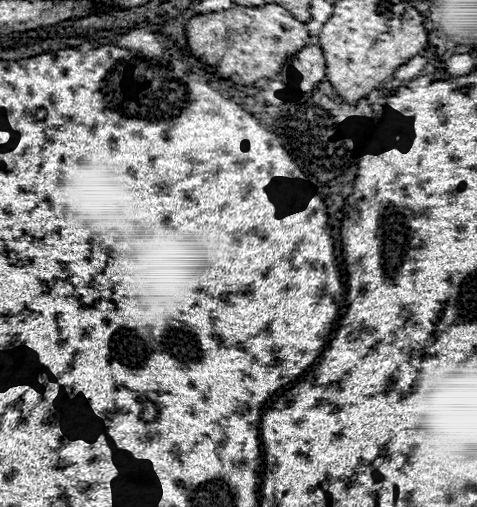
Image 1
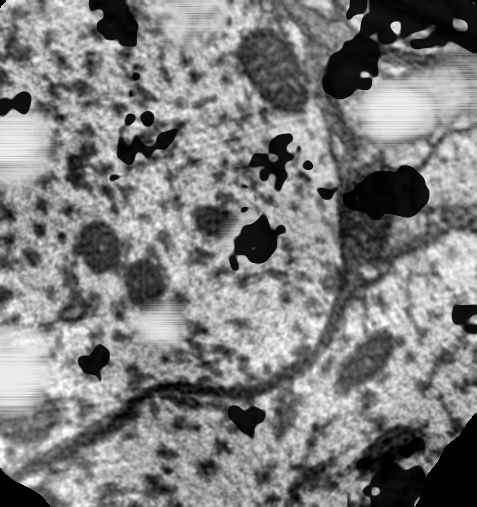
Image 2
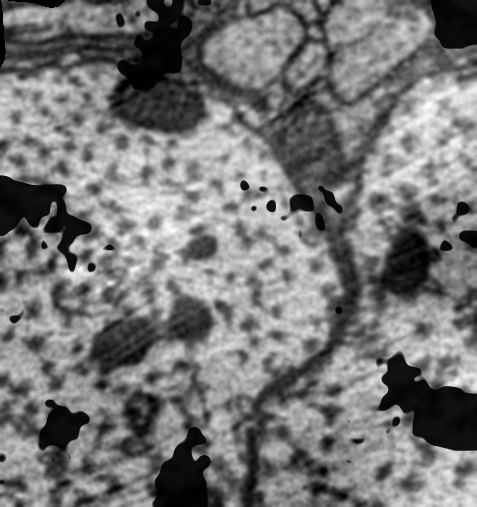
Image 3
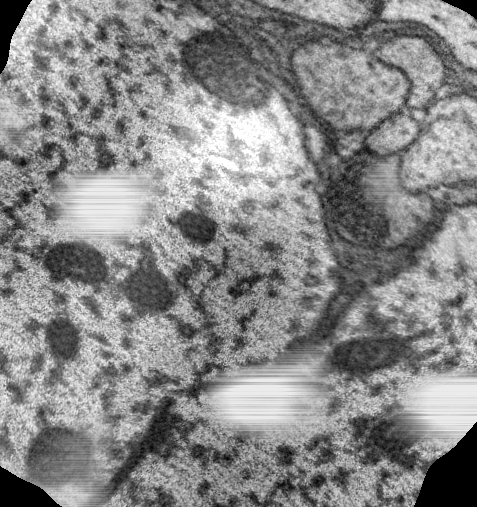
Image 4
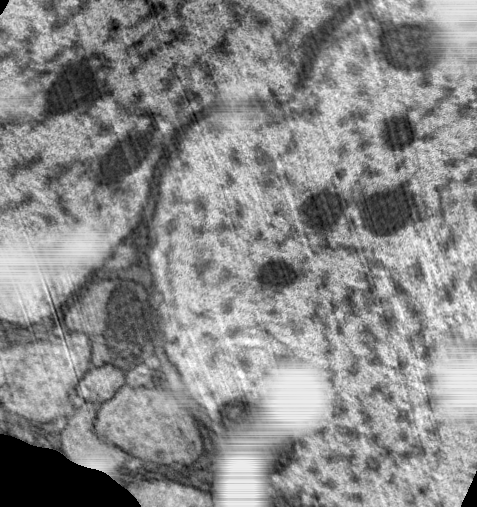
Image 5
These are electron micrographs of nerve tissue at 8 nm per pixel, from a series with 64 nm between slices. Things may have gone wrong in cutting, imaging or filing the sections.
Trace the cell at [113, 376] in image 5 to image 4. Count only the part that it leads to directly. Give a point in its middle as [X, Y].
[392, 135]

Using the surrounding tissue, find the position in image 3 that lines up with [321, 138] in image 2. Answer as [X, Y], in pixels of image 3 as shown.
[232, 119]

